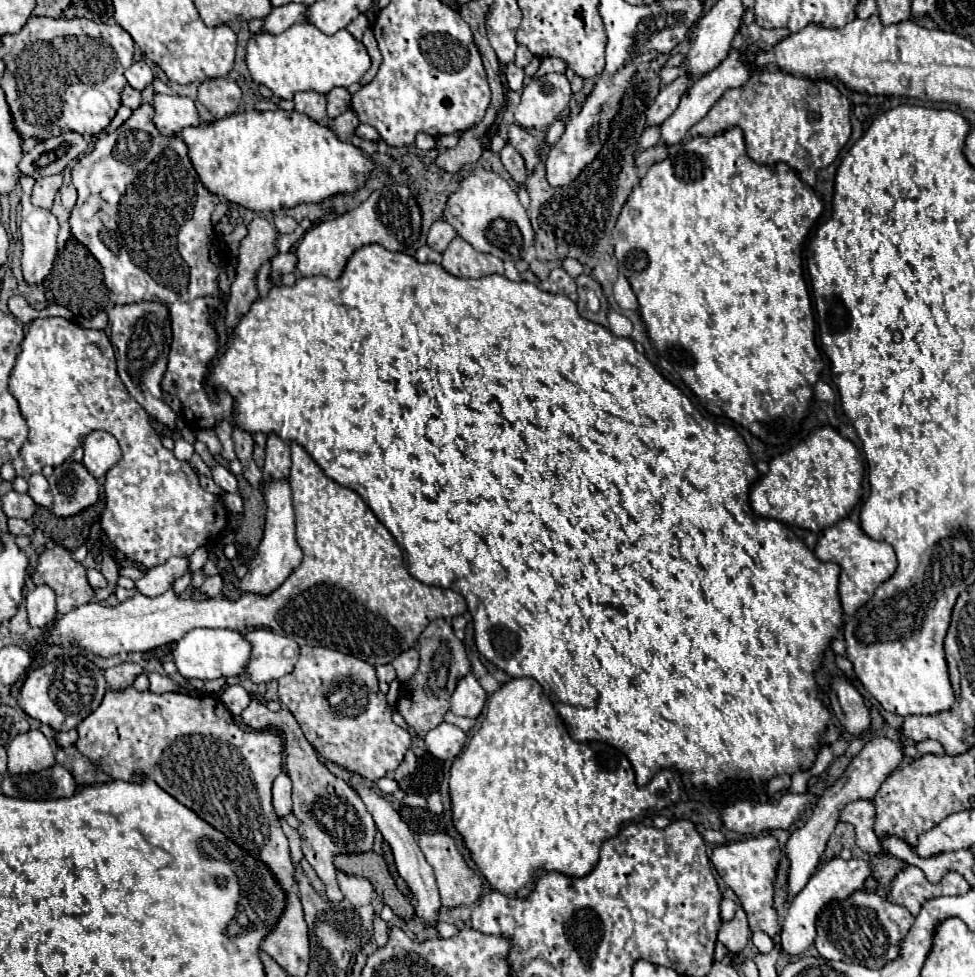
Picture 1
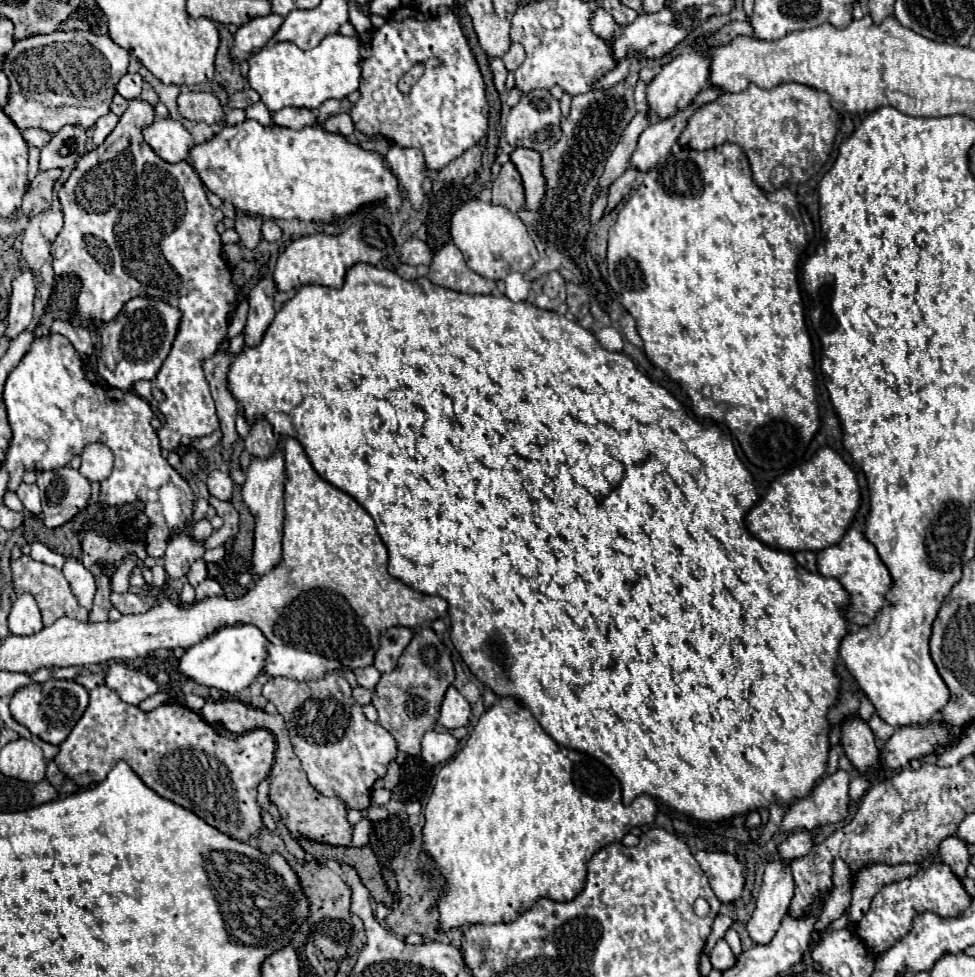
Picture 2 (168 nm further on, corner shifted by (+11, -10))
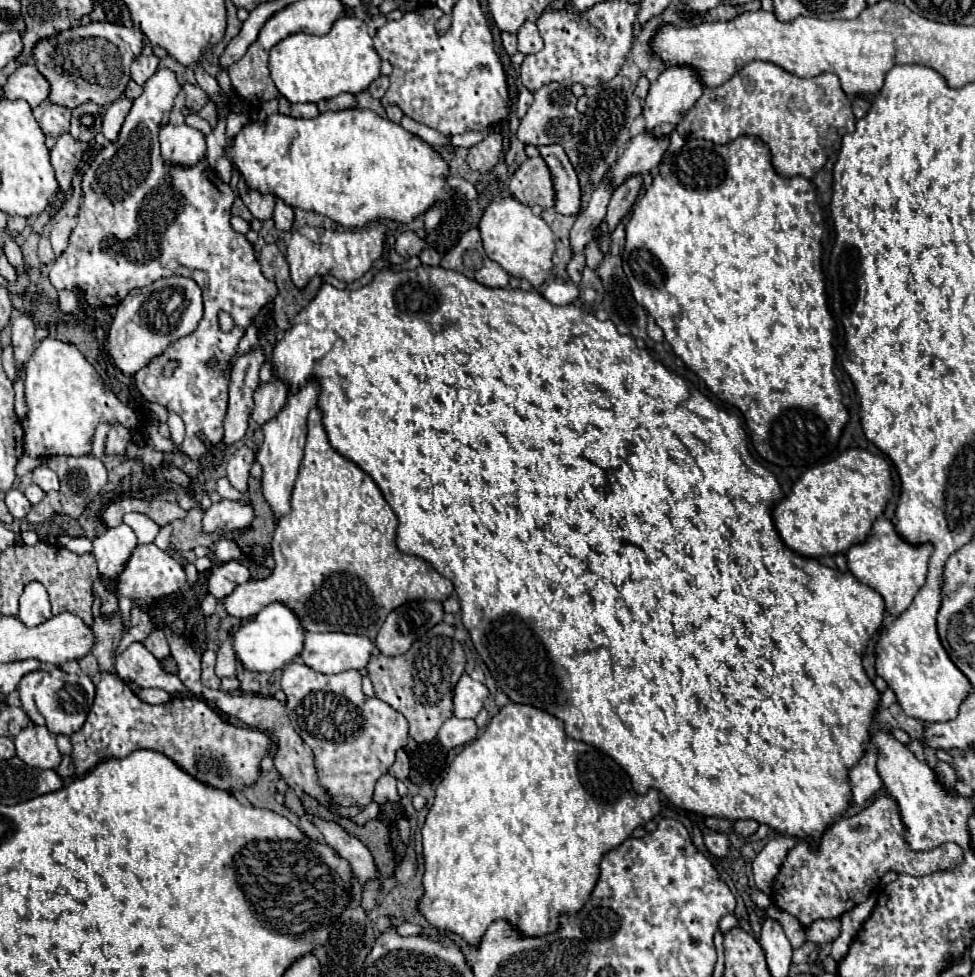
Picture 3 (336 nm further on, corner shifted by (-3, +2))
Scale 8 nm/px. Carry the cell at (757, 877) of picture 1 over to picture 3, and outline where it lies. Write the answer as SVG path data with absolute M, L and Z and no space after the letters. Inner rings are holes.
M718 832L706 834L706 836L704 836L704 846L706 846L706 850L708 850L710 854L714 854L714 856L724 856L724 854L728 852L728 838L726 838L724 834L718 834Z

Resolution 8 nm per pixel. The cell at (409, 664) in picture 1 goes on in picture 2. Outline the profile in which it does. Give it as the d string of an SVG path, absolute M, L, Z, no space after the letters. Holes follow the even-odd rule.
M402 626L388 628L380 638L380 650L376 652L374 666L382 674L392 672L392 668L396 668L398 658L404 652L404 648L408 646L408 642L412 640L412 636L414 636L414 632L408 628L402 628Z

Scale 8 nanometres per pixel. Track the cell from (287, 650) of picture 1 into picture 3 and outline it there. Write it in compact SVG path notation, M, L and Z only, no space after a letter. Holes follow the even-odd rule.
M318 632L306 634L302 660L306 666L322 674L338 674L344 670L360 670L368 664L374 642L360 634Z

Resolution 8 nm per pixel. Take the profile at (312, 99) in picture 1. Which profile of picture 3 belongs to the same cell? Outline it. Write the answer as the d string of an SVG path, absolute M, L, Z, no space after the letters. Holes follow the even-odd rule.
M290 104L290 116L294 116L294 118L316 118L318 108L316 108L316 104Z

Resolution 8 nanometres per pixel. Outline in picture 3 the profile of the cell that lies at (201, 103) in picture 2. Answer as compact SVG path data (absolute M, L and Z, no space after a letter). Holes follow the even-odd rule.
M184 84L182 90L184 90L184 94L186 94L186 108L188 108L188 110L194 110L194 114L196 114L196 112L206 104L206 100L208 100L206 92L204 92L200 86Z

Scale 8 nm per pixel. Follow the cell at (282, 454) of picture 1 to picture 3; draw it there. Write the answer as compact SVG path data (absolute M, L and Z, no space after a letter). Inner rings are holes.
M274 376L268 384L260 384L254 392L252 418L262 426L284 408L286 398L288 398L288 386L280 378Z

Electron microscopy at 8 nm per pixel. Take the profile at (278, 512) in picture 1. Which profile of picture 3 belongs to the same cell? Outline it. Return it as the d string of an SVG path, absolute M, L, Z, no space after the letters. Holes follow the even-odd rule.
M308 380L306 386L302 386L298 392L288 396L286 406L262 426L264 432L264 442L256 454L256 460L262 464L262 492L264 498L270 502L276 518L284 516L290 512L290 494L294 480L298 476L298 466L304 456L304 444L306 444L306 418L310 408L316 406L318 402L318 392L320 386L316 380Z

